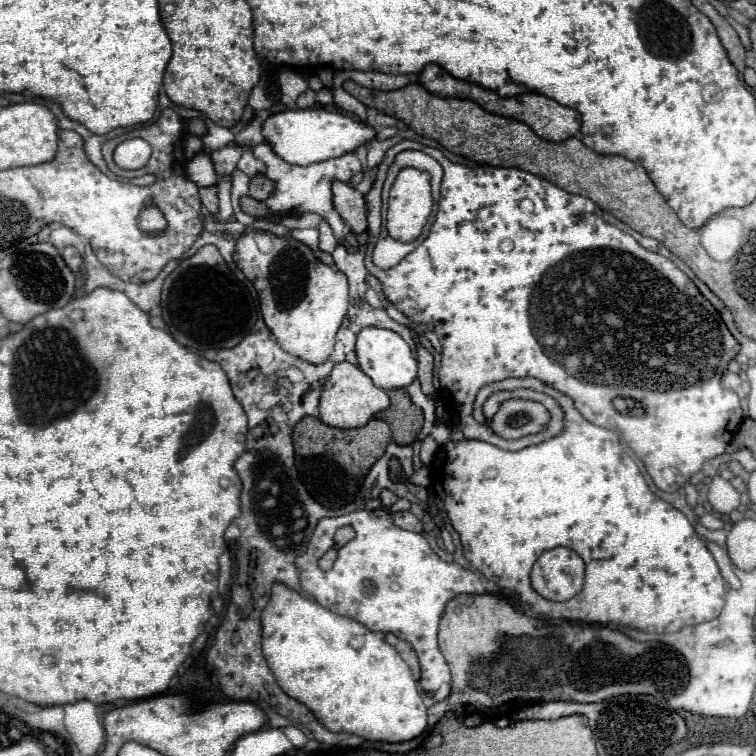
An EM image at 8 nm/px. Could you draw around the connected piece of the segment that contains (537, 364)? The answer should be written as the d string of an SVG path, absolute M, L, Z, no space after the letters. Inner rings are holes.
M401 140L385 154L385 158L379 166L377 178L373 182L373 188L369 190L365 200L369 204L369 244L367 244L367 254L365 254L365 266L373 276L379 278L379 282L383 286L383 294L387 296L387 300L393 302L395 308L401 310L411 322L435 326L435 332L437 332L441 346L443 346L441 368L439 368L439 384L441 384L441 394L443 394L441 402L443 402L443 408L445 408L449 420L457 428L463 430L465 438L483 440L483 428L471 416L475 396L483 386L491 384L491 382L505 380L505 378L537 378L537 380L553 386L555 390L567 394L573 400L575 408L583 414L585 420L589 420L591 424L603 426L607 430L613 430L623 442L627 442L627 446L643 460L647 474L651 476L655 486L663 492L679 490L685 480L689 480L695 472L701 470L705 460L717 458L725 452L727 444L731 442L733 434L737 432L737 428L743 420L739 396L733 390L725 390L721 386L723 370L727 368L729 360L735 358L739 352L737 340L727 330L719 312L711 306L711 302L707 298L701 296L701 292L697 290L697 286L693 284L693 280L685 272L681 272L669 258L665 258L657 252L645 250L643 246L637 244L637 240L633 236L621 232L613 224L607 224L603 220L601 208L597 204L593 204L589 198L569 194L569 192L557 188L555 184L551 184L535 174L529 174L525 170L519 170L519 168L493 168L493 166L467 168L461 164L453 164L437 148L429 148L429 146L423 146L423 144L413 142L413 140ZM403 150L421 150L425 154L433 156L443 166L445 176L441 182L439 210L437 210L435 222L429 230L429 236L413 252L409 252L397 266L389 268L389 270L381 270L371 262L371 250L373 250L373 244L377 238L377 222L381 222L381 188L383 188L383 182L387 176L387 168L393 164L395 156ZM615 398L631 400L631 412L627 412L627 414L615 412L615 406L613 406Z

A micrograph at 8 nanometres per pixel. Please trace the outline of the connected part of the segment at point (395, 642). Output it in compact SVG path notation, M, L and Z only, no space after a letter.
M385 634L385 640L399 652L399 656L411 666L411 670L413 670L413 676L415 678L419 678L419 660L417 660L417 654L415 654L415 650L405 642L405 640L401 640L401 638L397 638L395 634Z

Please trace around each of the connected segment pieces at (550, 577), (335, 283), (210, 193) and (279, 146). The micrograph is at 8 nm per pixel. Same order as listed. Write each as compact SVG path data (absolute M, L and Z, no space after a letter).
M569 548L547 550L533 566L533 588L553 602L569 600L583 586L583 570L585 564L577 552Z
M251 230L239 236L233 260L261 294L263 320L277 338L279 346L285 352L311 364L325 362L333 350L335 334L343 322L343 316L347 314L347 276L343 276L343 272L339 272L337 268L319 264L311 250L295 240L283 240L273 236L271 252L261 252L253 240Z
M211 186L211 188L201 188L201 190L199 190L199 196L201 196L203 206L205 206L211 214L217 214L217 188L215 188L215 186Z
M307 108L307 110L285 110L269 116L263 124L263 138L273 148L273 152L289 164L309 166L329 158L343 156L353 152L361 144L375 138L375 128L363 122L357 122L339 112L325 108Z

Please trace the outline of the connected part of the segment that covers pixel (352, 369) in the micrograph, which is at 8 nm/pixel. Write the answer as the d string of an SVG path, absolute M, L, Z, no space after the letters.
M339 362L331 370L323 386L323 392L319 398L319 418L333 428L357 428L357 426L365 426L375 412L381 412L387 406L389 406L387 392L377 388L371 382L371 378L363 374L359 366L349 364L349 362Z

